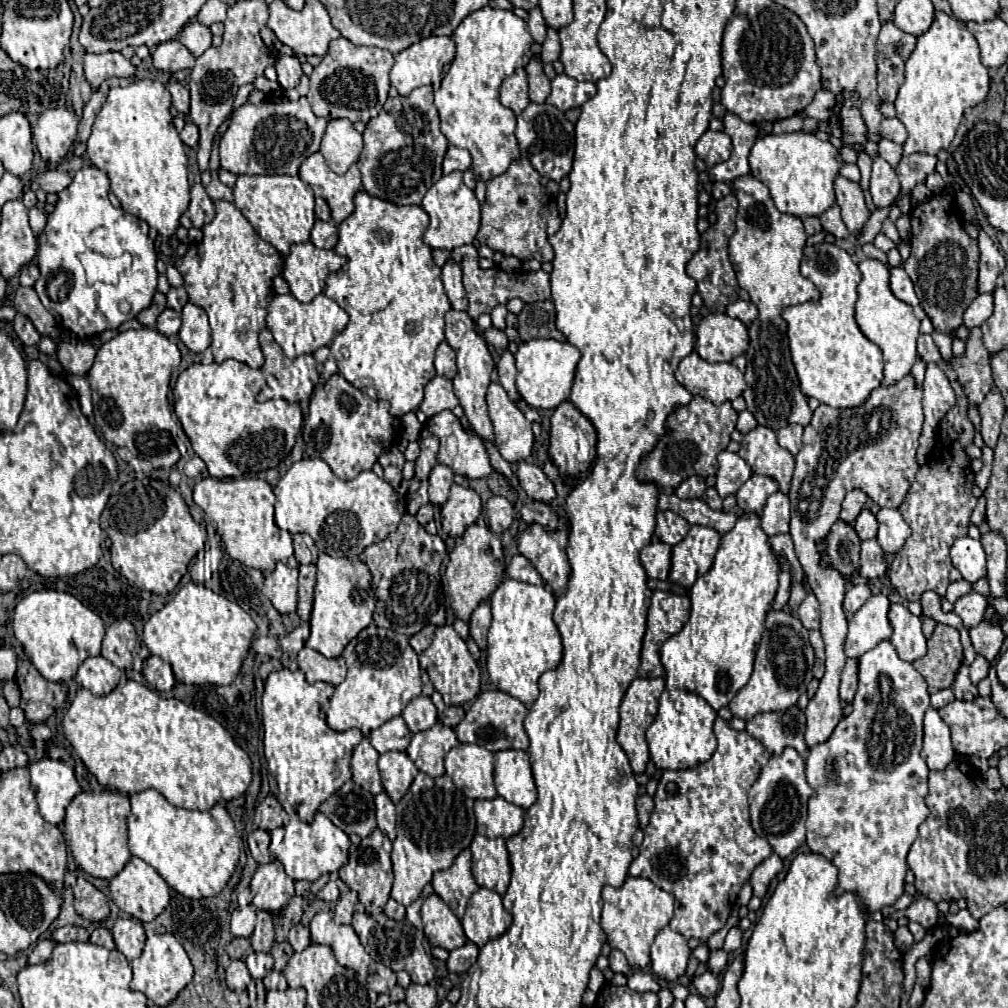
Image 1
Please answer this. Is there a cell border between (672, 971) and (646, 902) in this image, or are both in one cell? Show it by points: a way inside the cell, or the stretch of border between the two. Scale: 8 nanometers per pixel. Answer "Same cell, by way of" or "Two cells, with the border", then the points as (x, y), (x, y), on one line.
Two cells, with the border (650, 969), (651, 946), (654, 942), (655, 936), (658, 934), (658, 931), (661, 931), (664, 927), (669, 926)

